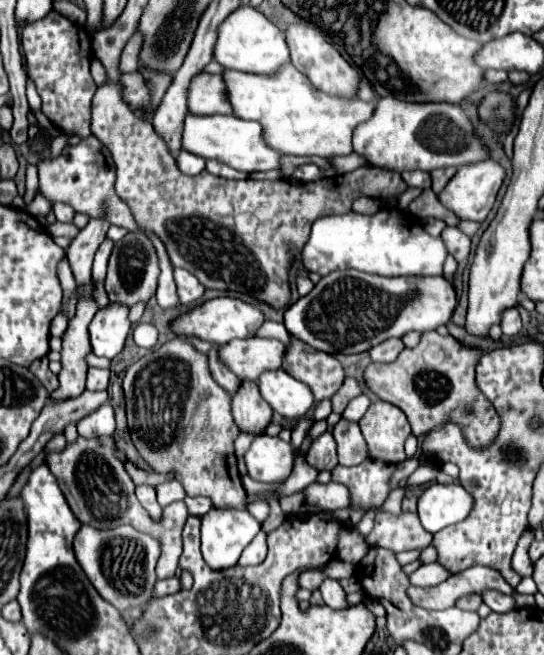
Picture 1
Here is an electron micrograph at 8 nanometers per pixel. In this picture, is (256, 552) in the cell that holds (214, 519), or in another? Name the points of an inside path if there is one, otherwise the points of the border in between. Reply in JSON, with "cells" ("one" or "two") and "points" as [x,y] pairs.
{"cells":"two","points":[[238,564],[242,551],[254,540],[254,537],[256,537],[256,535],[261,530]]}

